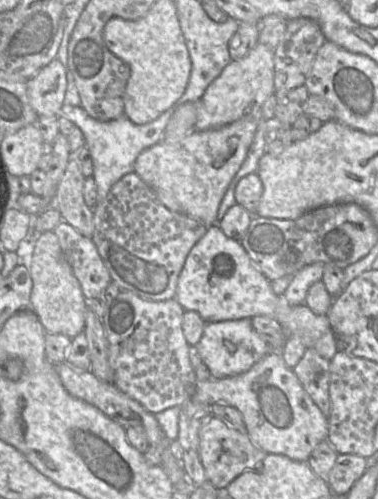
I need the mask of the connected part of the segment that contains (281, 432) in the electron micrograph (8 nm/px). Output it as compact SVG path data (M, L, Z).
M270 351L242 374L221 379L210 376L206 381L197 382L190 399L209 406L225 403L239 410L244 419L247 435L267 454L280 454L292 460L307 462L314 448L328 438L328 418L305 392L293 370L286 365L280 351Z

